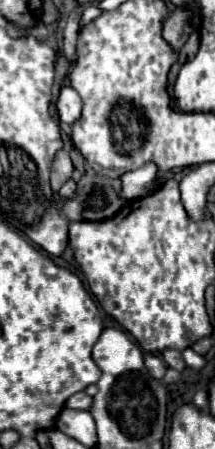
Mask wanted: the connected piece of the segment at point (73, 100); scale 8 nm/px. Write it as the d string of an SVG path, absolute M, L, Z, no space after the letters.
M63 86L57 100L57 112L59 112L61 122L73 124L81 116L81 106L83 104L81 104L79 94L71 86Z

